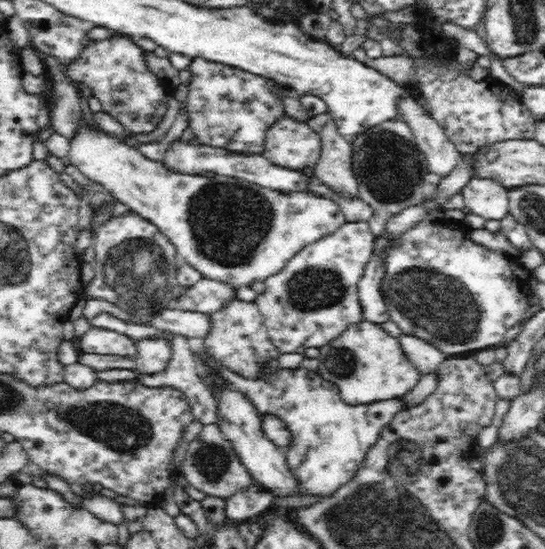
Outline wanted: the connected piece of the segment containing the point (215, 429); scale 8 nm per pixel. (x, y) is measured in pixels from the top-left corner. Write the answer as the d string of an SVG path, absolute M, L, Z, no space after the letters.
M216 424L203 425L203 430L197 439L189 443L179 476L184 476L190 485L207 496L227 499L229 496L242 492L257 482L242 463L236 449L225 438L225 434Z

